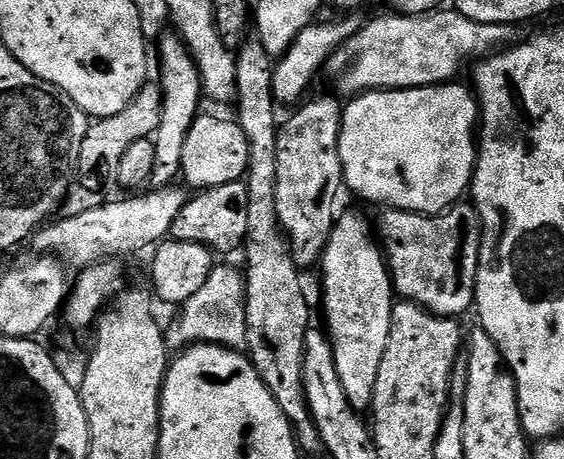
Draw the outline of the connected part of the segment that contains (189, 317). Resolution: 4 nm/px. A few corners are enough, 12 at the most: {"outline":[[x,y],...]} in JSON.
{"outline":[[218,264],[166,326],[168,350],[249,343],[244,274]]}

